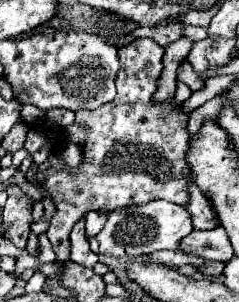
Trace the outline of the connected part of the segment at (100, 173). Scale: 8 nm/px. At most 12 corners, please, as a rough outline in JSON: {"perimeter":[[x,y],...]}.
{"perimeter":[[163,46],[119,48],[117,96],[75,112],[83,162],[37,180],[69,260],[89,210],[187,204],[187,114],[153,104]]}

